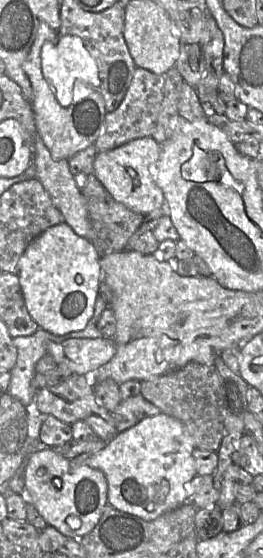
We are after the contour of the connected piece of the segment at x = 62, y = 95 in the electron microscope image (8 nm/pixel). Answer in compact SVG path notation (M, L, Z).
M75 35L59 36L57 41L46 41L41 48L42 72L55 91L57 101L63 107L73 102L73 87L77 80L90 85L94 90L100 89L98 67L95 59L86 49L82 39Z

